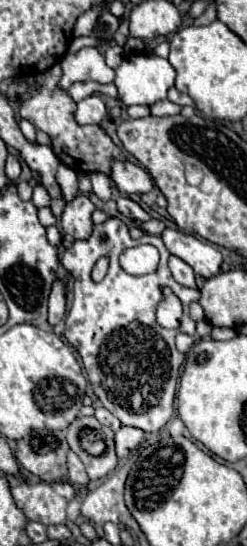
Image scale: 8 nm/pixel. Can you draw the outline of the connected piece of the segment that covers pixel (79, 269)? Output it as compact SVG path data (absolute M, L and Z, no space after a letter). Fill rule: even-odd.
M108 218L104 224L96 224L94 232L90 234L88 240L74 240L72 248L64 252L62 256L62 264L64 268L72 274L74 278L74 298L72 298L72 306L70 312L66 316L66 340L78 350L82 364L86 368L86 374L90 378L92 390L98 396L98 400L104 404L104 408L108 408L122 424L126 426L134 426L140 428L144 432L158 432L164 428L164 424L172 418L172 404L174 404L174 392L176 392L176 382L178 382L178 372L180 366L184 362L184 354L176 350L174 346L174 336L178 332L184 334L194 334L196 330L196 322L190 320L188 316L188 304L200 298L198 288L186 288L182 284L178 284L168 268L168 256L170 252L166 250L164 242L160 236L154 234L144 234L140 240L134 240L128 232L128 226L120 220L120 218ZM102 232L106 234L106 244L100 242ZM138 244L154 244L160 250L160 266L156 268L156 272L152 274L144 274L144 276L130 276L126 274L120 264L118 264L118 254L124 248L130 246L138 246ZM98 258L108 258L110 266L108 266L108 274L104 276L102 282L94 282L90 278L90 272L94 268L94 264L98 262ZM162 288L170 288L172 294L182 302L184 306L184 316L180 322L180 328L176 330L166 330L156 322L156 308L162 302Z

